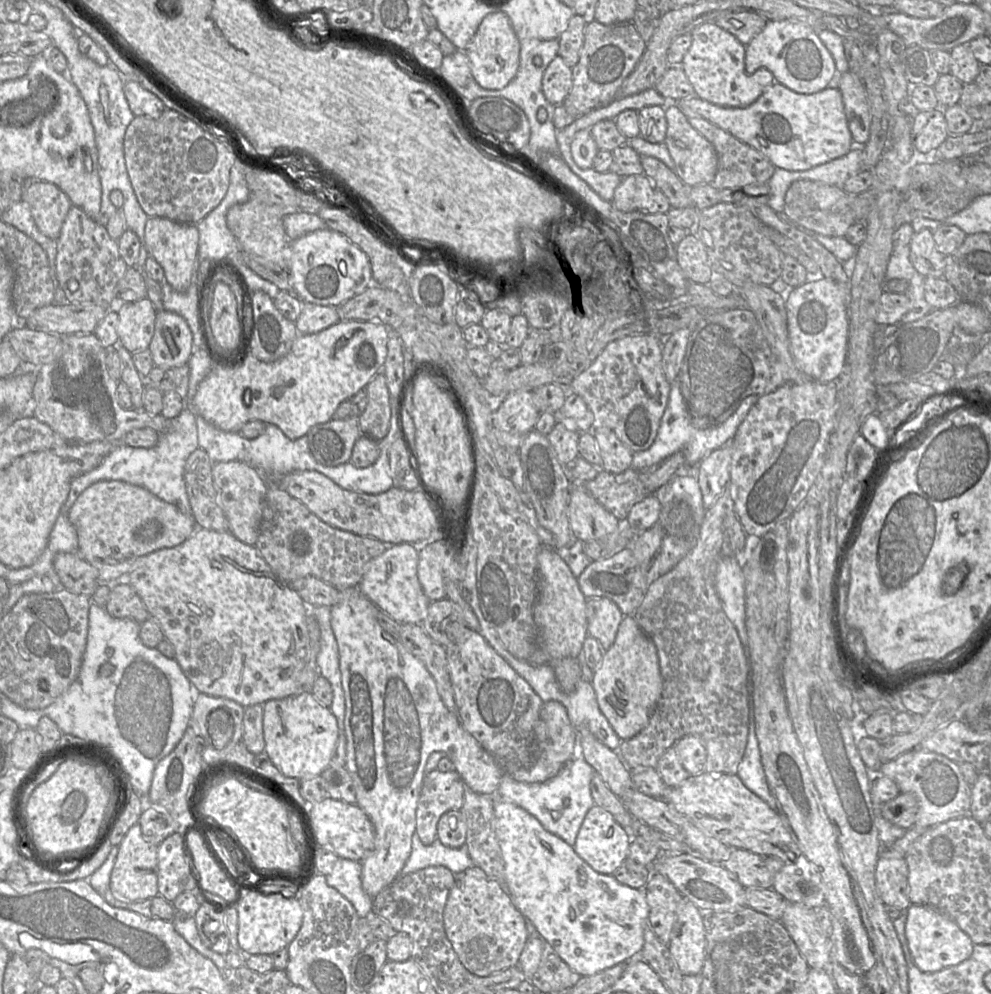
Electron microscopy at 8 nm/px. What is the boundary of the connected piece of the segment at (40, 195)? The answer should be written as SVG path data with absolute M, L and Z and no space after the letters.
M36 180L23 182L22 200L28 203L38 229L47 237L57 240L72 203L55 184Z

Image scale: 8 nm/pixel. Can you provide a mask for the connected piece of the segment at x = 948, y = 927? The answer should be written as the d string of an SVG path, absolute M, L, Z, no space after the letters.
M910 905L905 927L913 962L924 973L933 973L967 960L973 952L974 943L956 922L944 913L924 905Z

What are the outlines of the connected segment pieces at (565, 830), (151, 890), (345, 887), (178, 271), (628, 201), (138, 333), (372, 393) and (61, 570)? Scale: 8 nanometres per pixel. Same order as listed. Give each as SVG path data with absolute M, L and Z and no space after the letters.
M577 755L563 767L557 776L544 783L524 783L504 775L496 796L523 808L534 816L548 832L570 846L574 846L587 812L595 805L590 790L590 782L594 774L592 766Z
M136 823L128 830L118 847L119 851L111 871L109 884L114 897L120 901L138 901L157 896L158 845L146 842L139 823Z
M338 857L331 873L326 876L326 882L353 905L359 918L372 912L373 898L362 887L362 861Z
M149 217L145 225L145 247L163 268L166 281L178 292L190 286L197 276L199 232L196 224L182 224L162 217Z
M645 174L622 177L611 202L622 212L666 214L671 208L667 197Z
M147 297L116 305L119 316L117 333L118 345L131 353L149 349L155 330L158 311Z
M383 372L377 373L366 386L367 405L358 418L361 433L380 441L390 428L390 393Z
M57 553L53 567L61 586L74 594L90 598L100 584L97 570L77 553Z

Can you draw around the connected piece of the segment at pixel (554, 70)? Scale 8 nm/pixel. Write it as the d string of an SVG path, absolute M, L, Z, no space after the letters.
M557 55L545 69L542 77L542 92L546 100L553 105L560 105L572 88L572 68Z

